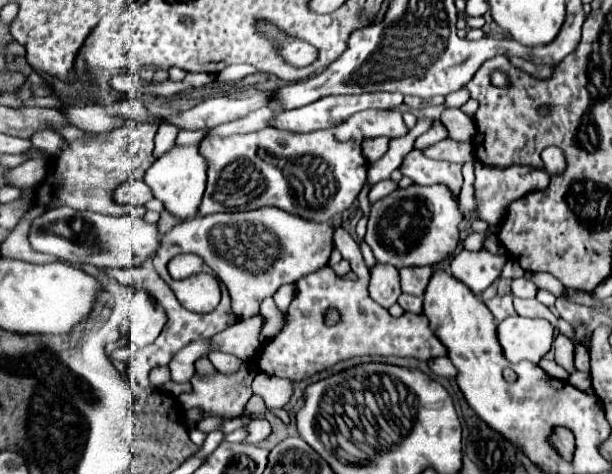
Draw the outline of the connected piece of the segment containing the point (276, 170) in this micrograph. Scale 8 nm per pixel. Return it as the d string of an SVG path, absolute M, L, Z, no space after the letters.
M363 110L355 116L351 116L349 120L345 120L343 124L337 124L337 126L331 126L331 128L325 128L325 130L315 130L315 132L287 132L287 130L279 130L279 128L263 128L263 130L255 130L255 132L249 132L249 134L233 134L233 136L207 136L205 140L201 140L199 148L201 148L201 154L207 158L207 190L203 194L203 202L201 202L201 208L199 208L199 214L205 216L205 214L215 214L215 212L249 212L249 210L257 210L257 208L265 208L265 206L275 206L275 208L281 208L289 214L295 214L299 218L305 218L305 220L311 220L311 222L331 222L331 218L343 214L355 200L357 200L357 194L361 192L363 184L365 184L365 178L367 178L367 162L365 158L361 156L361 140L365 138L371 138L371 136L383 136L396 138L404 136L408 133L409 128L405 126L403 118L401 118L401 112L397 110Z

